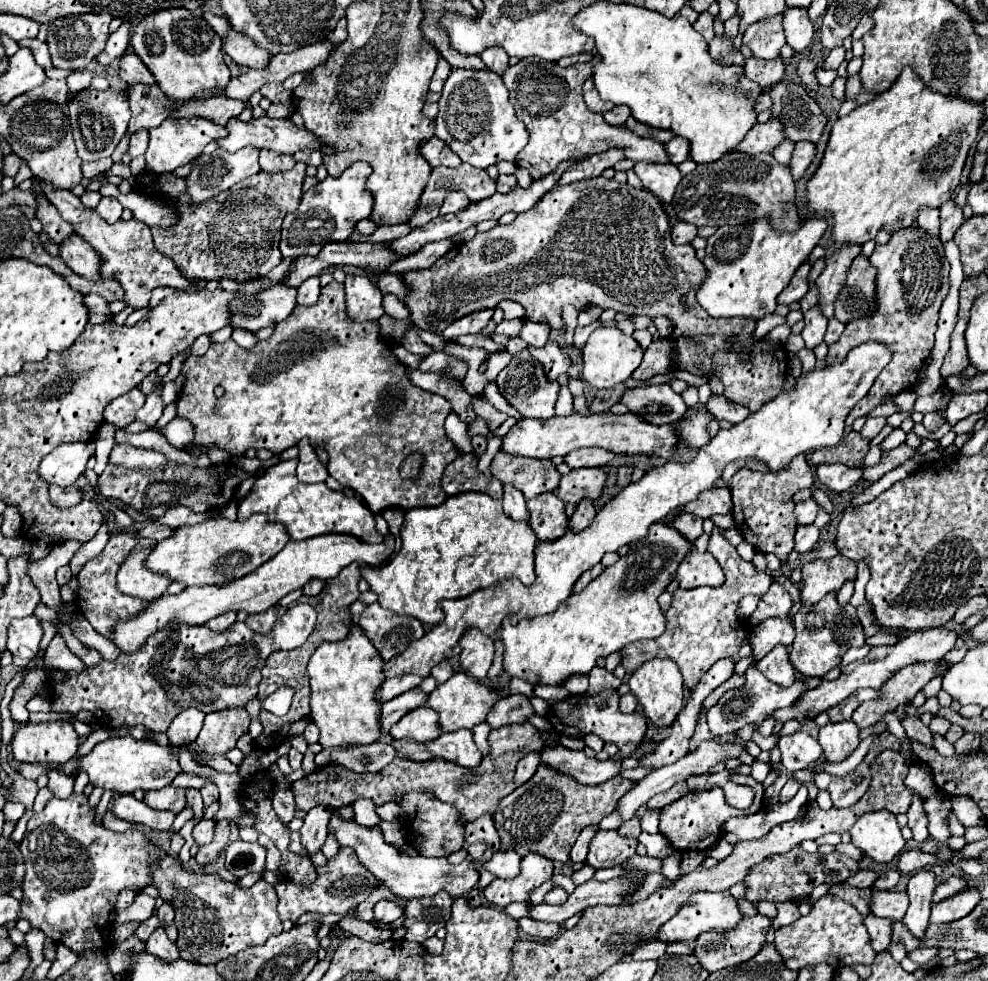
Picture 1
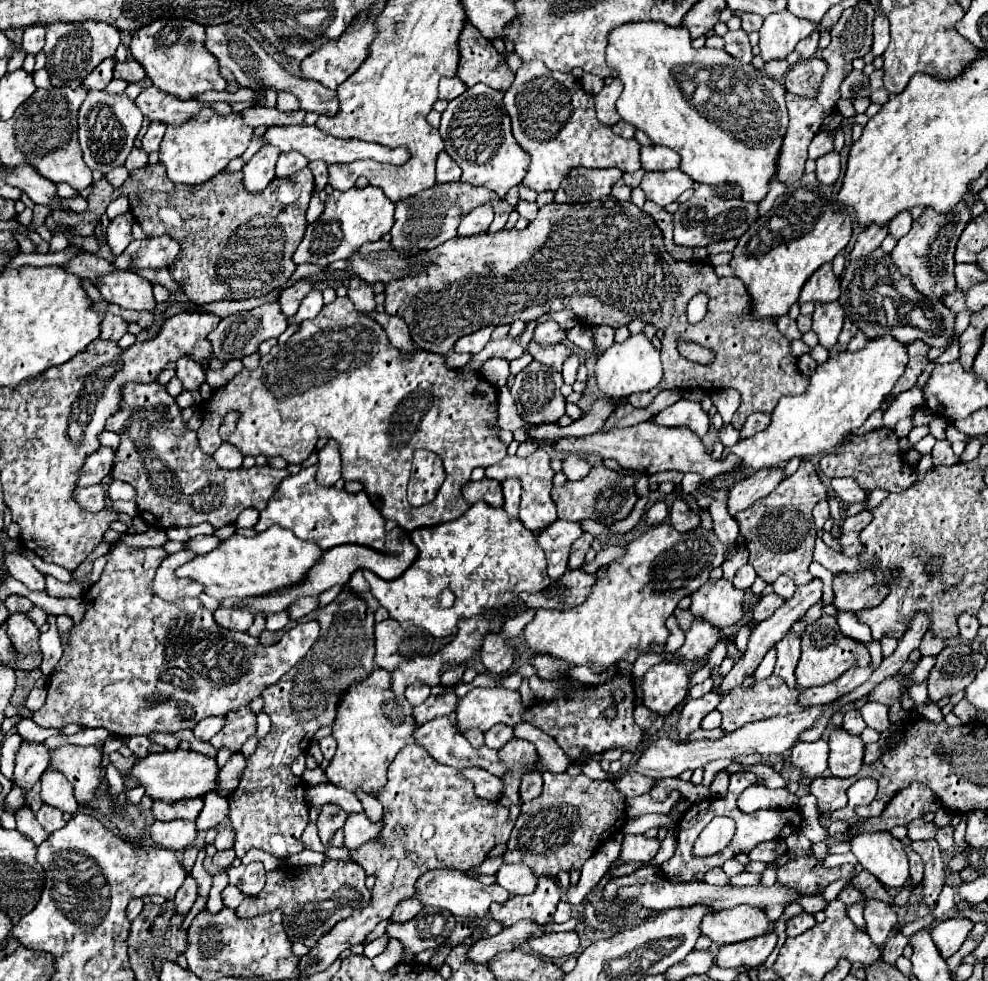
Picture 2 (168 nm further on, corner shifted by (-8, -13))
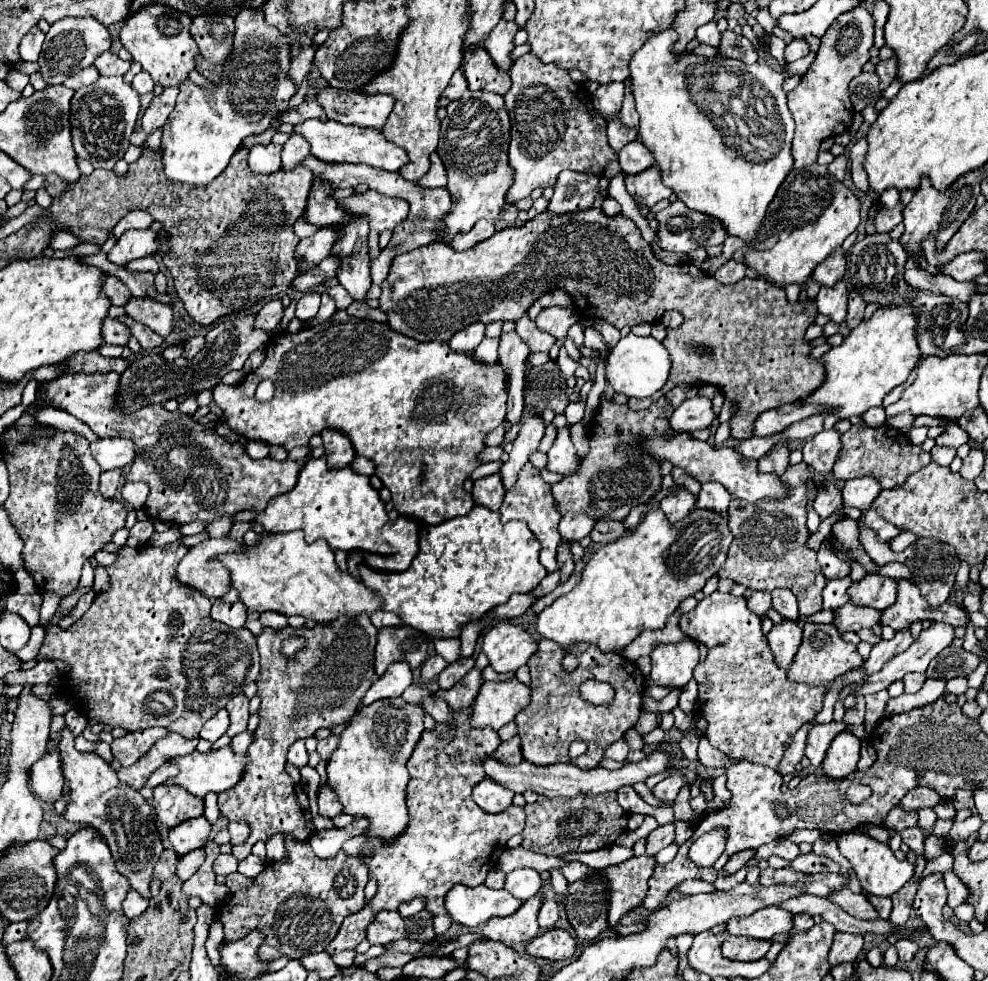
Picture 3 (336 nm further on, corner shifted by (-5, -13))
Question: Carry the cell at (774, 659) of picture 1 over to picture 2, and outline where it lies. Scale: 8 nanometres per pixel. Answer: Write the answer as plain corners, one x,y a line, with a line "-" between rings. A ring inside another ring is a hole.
787,633
777,645
777,663
775,663
775,675
779,675
789,687
797,687
795,681
795,667
801,653
801,639
797,635

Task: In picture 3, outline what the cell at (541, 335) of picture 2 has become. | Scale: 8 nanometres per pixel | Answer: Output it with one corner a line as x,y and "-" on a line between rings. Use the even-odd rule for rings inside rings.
568,305
568,307
544,307
538,317
536,317
536,325
554,335
556,339
564,339
568,329
580,321
580,315
576,311
574,305

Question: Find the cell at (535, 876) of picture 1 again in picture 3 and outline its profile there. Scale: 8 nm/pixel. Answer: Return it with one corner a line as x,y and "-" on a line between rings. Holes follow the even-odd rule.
538,893
532,899
524,901
514,915
502,919
500,917
490,919
482,929
484,939
502,941
508,947
534,939
538,935
538,911
542,901
544,897

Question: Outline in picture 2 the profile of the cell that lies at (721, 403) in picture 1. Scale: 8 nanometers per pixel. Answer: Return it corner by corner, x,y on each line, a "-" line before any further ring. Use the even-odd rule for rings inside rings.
753,413
753,415
749,415
747,417
747,421
745,421
745,425
743,425
743,429
739,431
741,433
741,437
745,439
745,437
753,437
755,433
759,433
761,429
765,429
767,425
769,425
769,415
765,415
765,413

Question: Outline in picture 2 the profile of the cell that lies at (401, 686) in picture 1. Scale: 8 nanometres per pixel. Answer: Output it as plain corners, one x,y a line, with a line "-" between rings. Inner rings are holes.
421,681
413,683
413,685
407,687
407,691
405,691
405,697
407,697
407,701
409,701
413,707
419,705
419,703
423,703
429,695
431,695
429,685
425,685
425,683
421,683

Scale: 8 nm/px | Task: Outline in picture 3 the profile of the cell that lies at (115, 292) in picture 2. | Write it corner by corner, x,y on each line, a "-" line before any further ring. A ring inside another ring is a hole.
132,297
130,303
126,303
126,313
128,317
144,323
146,327
150,327
152,331
156,331
160,337
168,337
172,331
172,307
170,305
162,305
158,301
152,299
136,299

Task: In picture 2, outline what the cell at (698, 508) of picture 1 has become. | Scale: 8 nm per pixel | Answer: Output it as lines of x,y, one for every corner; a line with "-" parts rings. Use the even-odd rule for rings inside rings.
761,469
745,477
743,481
737,481
729,487
729,513
735,517
739,511
751,507
757,499
769,495
783,479
783,469

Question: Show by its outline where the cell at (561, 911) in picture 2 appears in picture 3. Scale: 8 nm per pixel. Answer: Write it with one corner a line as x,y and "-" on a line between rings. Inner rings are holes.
544,899
540,913
538,913
538,925
542,931
548,931
558,921
558,905
554,899

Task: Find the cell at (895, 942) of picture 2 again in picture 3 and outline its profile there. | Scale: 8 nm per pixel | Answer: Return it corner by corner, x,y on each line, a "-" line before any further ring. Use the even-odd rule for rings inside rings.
908,939
896,941
894,947
898,949
898,957
900,957
900,961
904,961
904,963
910,963
910,961
914,959
914,955
918,953
918,949
920,949
916,943
912,943
912,941
908,941

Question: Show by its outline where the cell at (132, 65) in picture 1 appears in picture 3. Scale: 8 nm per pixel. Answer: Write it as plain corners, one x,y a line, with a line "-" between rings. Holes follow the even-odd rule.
106,51
96,59
94,67
100,71
100,75
112,77
112,75
124,75
130,69
130,61
122,61
118,55

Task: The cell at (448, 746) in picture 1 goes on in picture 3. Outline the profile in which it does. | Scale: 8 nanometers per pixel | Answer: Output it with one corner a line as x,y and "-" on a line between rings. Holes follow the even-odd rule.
484,779
474,787
472,799
478,803
482,811
488,813
502,813
512,805
514,791
508,791
506,787
500,787
500,783
492,779

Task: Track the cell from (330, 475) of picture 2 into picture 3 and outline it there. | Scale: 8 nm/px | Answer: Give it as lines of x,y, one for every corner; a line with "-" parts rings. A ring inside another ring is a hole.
324,429
320,435
324,439
328,465
330,467
348,467
352,463
352,459
356,457
352,441
342,431
332,431
332,429

